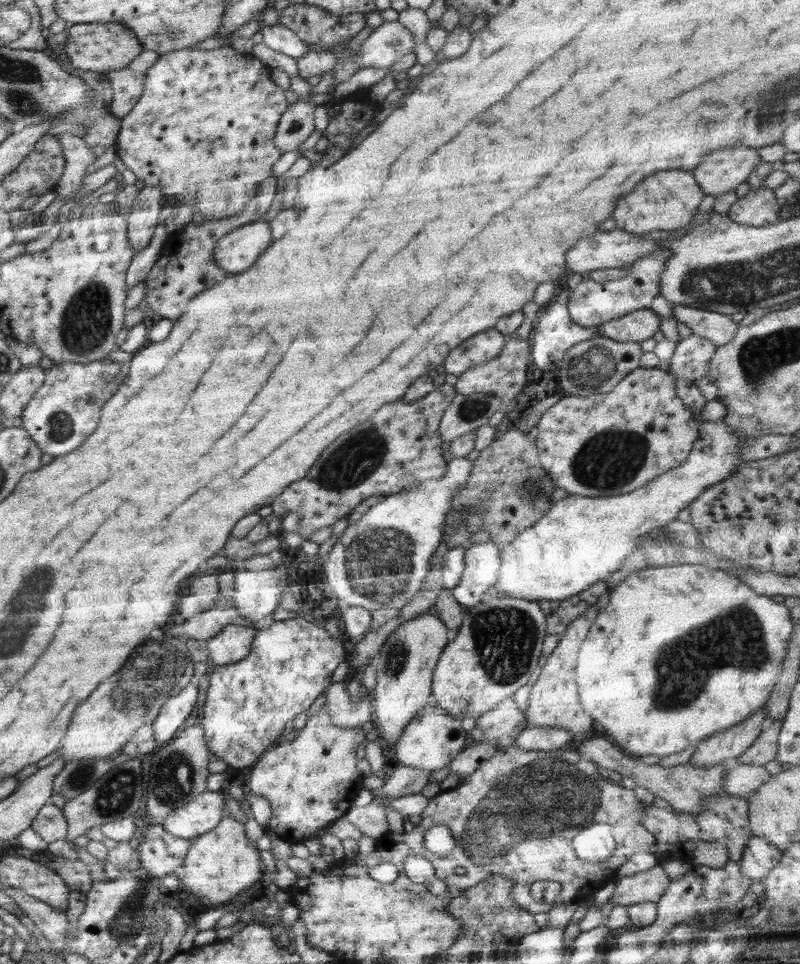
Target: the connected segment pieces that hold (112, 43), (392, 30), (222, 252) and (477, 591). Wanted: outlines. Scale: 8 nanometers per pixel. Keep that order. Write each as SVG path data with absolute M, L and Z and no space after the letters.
M119 22L72 24L66 30L68 39L64 46L70 63L82 70L102 72L126 68L145 48L136 38L135 31Z
M386 21L362 42L356 64L358 69L389 67L414 49L413 34L398 21Z
M262 219L225 234L216 243L215 261L228 274L248 270L270 246L269 222Z
M490 540L465 547L465 567L460 582L450 590L461 607L471 610L487 598L490 588L497 581L499 549Z

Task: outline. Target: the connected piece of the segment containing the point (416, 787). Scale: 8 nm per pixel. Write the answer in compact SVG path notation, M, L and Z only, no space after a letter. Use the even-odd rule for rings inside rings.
M396 764L394 771L388 776L386 783L380 790L382 796L388 798L398 798L401 796L420 793L422 788L429 783L431 771L416 767Z

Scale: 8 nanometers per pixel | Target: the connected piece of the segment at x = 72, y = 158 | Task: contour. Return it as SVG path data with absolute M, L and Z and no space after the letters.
M62 132L59 143L65 158L65 169L54 190L60 200L67 202L74 199L75 194L82 188L84 172L97 156L83 138L73 136L70 132Z

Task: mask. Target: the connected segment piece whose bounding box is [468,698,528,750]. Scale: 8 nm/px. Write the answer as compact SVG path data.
M504 699L500 706L476 718L476 724L468 732L470 741L491 742L502 750L514 744L516 737L528 725L522 711L512 700Z

